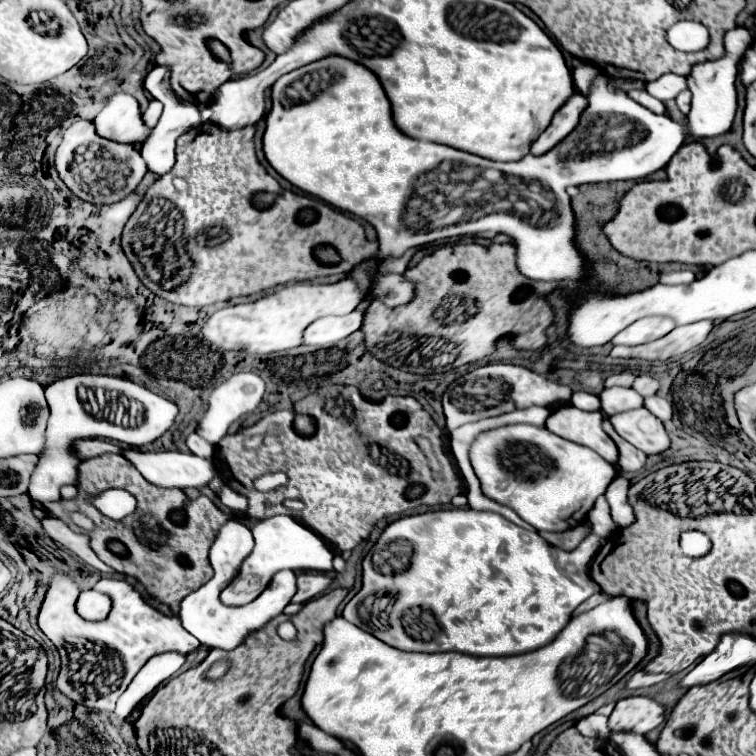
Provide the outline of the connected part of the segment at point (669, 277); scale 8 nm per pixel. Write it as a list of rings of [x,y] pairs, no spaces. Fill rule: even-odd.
[[[691,270],[673,271],[659,276],[659,282],[671,285],[687,284],[687,282],[693,282],[693,280],[695,280],[695,274]]]

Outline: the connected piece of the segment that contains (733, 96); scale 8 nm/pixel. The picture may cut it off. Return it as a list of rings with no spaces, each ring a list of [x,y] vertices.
[[[733,28],[725,32],[723,44],[727,46],[725,56],[713,62],[701,62],[693,64],[691,72],[687,74],[687,90],[691,96],[691,110],[687,114],[689,132],[697,138],[711,138],[727,132],[731,128],[735,110],[737,110],[737,92],[735,92],[735,80],[737,80],[737,66],[741,60],[741,54],[751,44],[753,36],[745,28]]]

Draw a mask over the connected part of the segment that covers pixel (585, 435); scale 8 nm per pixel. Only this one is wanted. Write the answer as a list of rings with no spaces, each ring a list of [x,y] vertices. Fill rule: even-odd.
[[[561,406],[553,414],[549,414],[549,420],[545,420],[545,428],[549,428],[549,432],[553,432],[555,436],[593,448],[601,458],[613,464],[617,460],[617,448],[601,430],[601,422],[601,412],[581,412],[573,406]]]

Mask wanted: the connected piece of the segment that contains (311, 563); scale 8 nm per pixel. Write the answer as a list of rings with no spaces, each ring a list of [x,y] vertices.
[[[271,516],[265,520],[257,520],[253,524],[251,532],[255,538],[255,548],[243,562],[239,576],[236,576],[230,585],[221,592],[220,598],[224,604],[240,606],[251,602],[253,598],[257,598],[257,594],[261,594],[269,586],[271,578],[279,570],[285,570],[285,568],[289,568],[293,572],[301,572],[301,570],[333,572],[335,554],[327,548],[327,544],[323,542],[323,538],[319,534],[315,534],[311,528],[299,524],[291,516]]]

